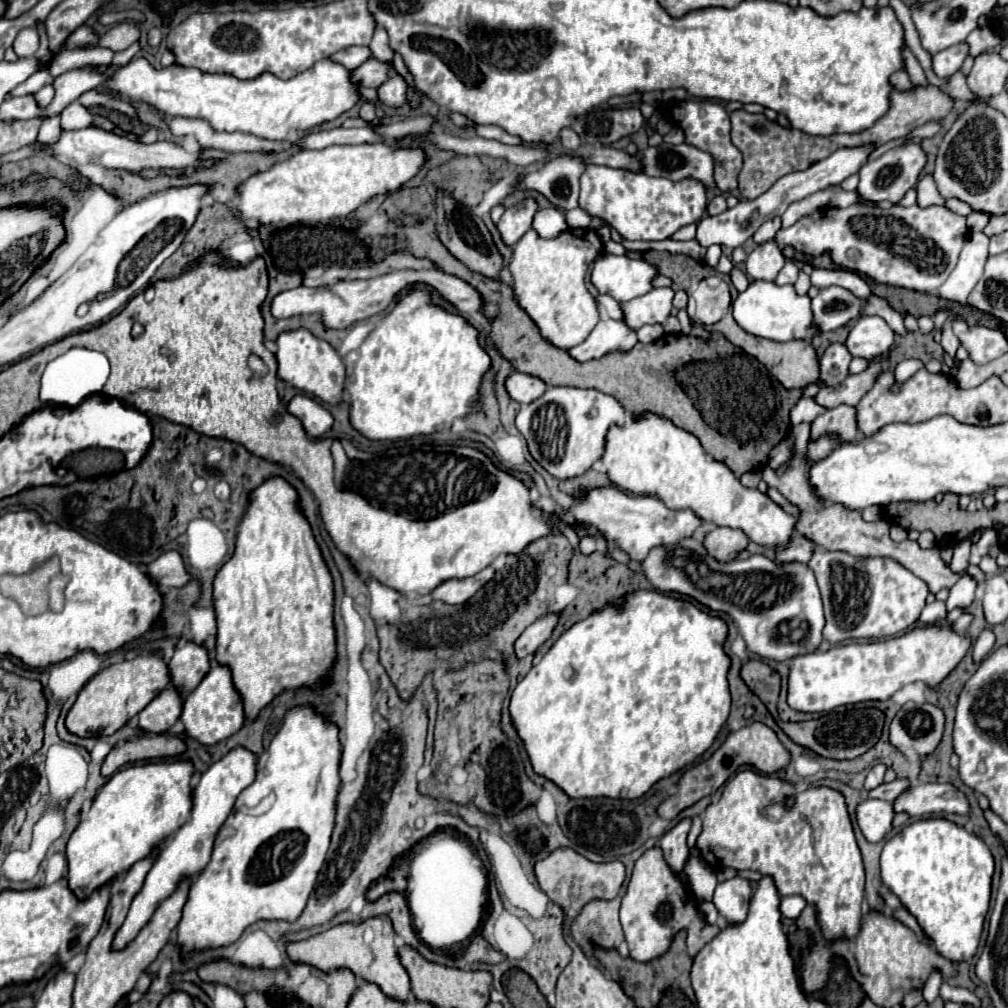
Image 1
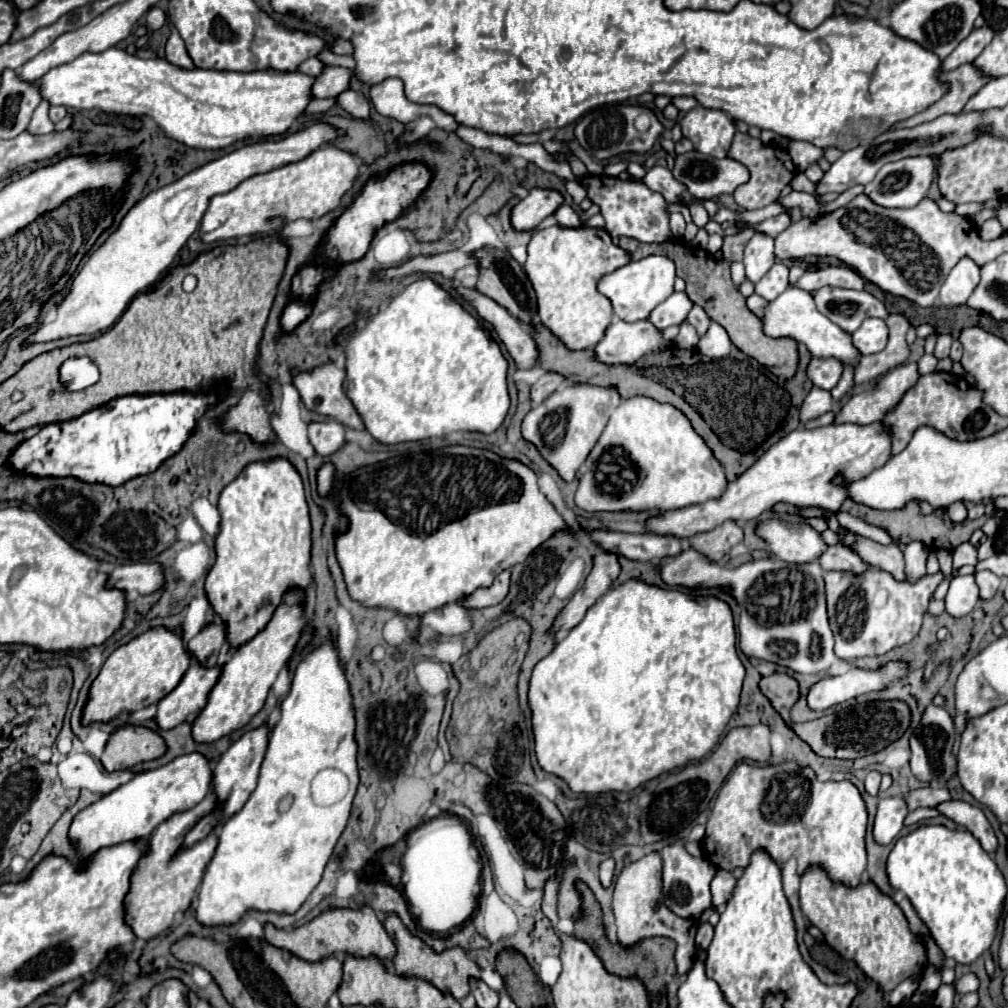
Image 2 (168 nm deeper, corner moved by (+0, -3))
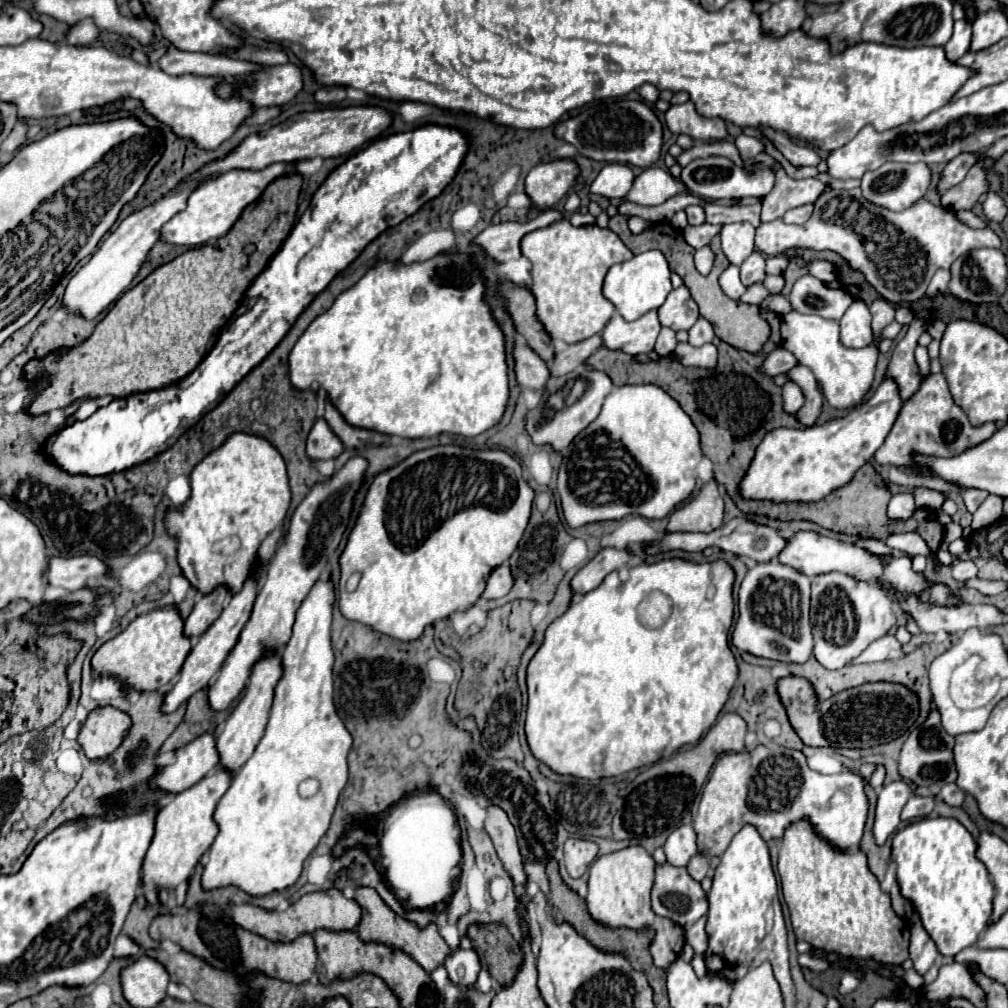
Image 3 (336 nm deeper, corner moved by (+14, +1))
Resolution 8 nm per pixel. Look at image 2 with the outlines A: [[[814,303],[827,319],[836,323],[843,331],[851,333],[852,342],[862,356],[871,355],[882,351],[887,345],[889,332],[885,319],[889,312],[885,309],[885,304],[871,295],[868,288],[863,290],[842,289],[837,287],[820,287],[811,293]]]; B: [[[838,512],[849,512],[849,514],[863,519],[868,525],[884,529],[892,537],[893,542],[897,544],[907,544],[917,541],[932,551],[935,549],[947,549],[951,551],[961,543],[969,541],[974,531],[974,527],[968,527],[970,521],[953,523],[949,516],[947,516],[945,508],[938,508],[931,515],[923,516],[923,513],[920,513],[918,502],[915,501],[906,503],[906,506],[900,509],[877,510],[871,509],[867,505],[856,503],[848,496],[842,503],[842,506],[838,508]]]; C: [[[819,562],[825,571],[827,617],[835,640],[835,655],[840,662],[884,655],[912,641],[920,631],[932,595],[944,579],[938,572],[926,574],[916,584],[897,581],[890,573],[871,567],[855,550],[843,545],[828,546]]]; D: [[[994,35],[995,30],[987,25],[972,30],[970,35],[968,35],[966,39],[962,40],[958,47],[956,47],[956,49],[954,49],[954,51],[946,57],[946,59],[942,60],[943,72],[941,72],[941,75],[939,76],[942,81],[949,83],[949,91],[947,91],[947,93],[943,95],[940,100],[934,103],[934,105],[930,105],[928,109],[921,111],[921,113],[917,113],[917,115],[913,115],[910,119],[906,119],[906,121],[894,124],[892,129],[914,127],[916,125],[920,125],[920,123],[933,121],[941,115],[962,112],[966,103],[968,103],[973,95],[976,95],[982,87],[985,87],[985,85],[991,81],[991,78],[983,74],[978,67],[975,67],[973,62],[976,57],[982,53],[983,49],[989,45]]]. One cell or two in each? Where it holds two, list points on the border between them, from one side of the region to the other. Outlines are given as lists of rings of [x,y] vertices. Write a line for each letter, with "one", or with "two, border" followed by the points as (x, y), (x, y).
A: two, border (884, 320), (879, 317), (869, 316), (851, 334)
B: one
C: two, border (872, 568), (860, 574), (841, 570), (828, 570), (825, 572)
D: two, border (972, 63), (961, 64), (956, 68), (943, 72)

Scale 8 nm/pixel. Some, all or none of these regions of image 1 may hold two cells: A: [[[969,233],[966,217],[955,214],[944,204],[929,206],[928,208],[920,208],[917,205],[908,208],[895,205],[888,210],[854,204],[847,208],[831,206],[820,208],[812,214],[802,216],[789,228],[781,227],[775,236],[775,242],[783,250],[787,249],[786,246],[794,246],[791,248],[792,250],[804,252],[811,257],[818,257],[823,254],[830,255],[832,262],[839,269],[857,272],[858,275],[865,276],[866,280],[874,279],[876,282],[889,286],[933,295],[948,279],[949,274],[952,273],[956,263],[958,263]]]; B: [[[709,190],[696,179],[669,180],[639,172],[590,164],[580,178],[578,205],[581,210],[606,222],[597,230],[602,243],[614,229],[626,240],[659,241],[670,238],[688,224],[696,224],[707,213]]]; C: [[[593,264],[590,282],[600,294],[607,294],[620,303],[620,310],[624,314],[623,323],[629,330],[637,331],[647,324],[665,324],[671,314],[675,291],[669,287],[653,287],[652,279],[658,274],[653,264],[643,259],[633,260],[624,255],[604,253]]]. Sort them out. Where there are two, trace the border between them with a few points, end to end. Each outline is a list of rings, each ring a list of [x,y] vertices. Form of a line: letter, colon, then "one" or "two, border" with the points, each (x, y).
A: one
B: one
C: two, border (653, 288), (646, 293), (619, 302)

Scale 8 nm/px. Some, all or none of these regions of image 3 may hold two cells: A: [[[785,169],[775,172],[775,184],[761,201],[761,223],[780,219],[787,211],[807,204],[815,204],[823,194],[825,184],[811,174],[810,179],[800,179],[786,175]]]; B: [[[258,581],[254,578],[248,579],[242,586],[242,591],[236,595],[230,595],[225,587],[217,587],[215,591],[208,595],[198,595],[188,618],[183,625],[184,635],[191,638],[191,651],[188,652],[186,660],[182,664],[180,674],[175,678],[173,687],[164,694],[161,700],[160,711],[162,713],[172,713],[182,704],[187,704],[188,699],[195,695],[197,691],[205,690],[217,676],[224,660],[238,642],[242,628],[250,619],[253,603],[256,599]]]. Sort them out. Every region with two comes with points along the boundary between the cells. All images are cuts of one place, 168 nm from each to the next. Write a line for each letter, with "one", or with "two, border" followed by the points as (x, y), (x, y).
A: one
B: two, border (230, 595), (213, 623), (193, 639)

